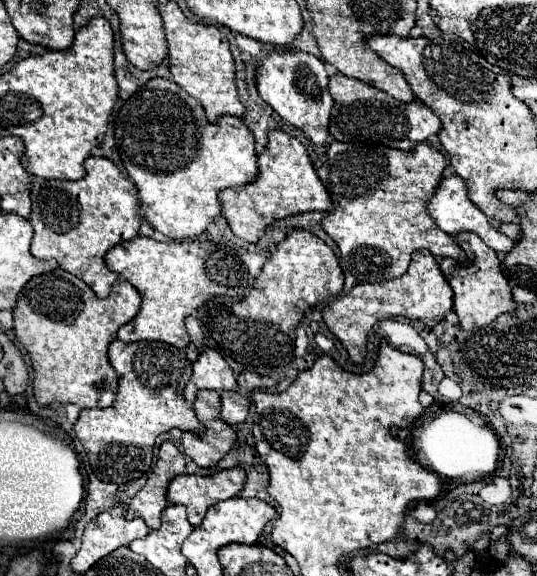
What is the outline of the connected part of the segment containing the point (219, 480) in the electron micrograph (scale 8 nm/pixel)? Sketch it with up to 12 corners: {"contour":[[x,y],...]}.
{"contour":[[242,468],[214,476],[182,474],[168,486],[168,500],[200,516],[220,500],[238,496]]}

